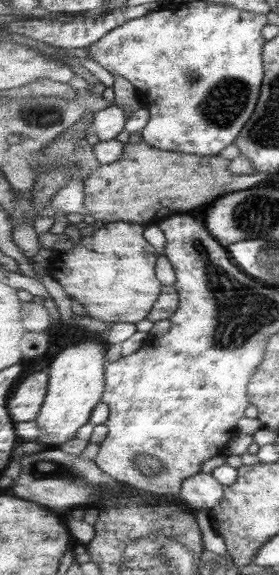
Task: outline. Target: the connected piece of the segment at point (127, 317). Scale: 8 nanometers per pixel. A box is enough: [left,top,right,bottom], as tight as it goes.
[47,222,164,324]

